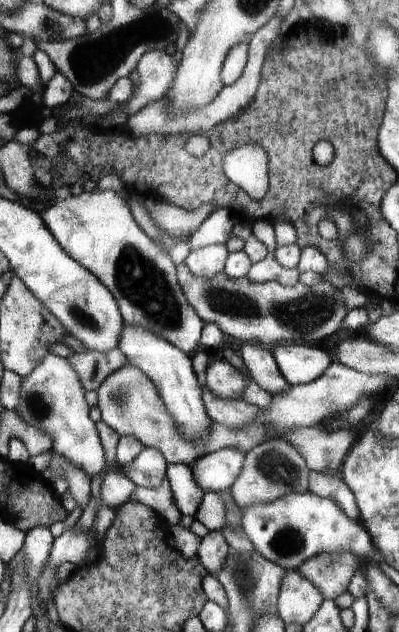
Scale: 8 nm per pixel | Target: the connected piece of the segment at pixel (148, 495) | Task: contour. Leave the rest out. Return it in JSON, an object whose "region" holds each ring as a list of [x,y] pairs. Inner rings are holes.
{"region":[[[167,476],[163,478],[159,488],[136,487],[133,490],[131,502],[145,504],[147,508],[151,508],[153,512],[159,514],[169,526],[176,526],[181,520],[182,515],[179,508],[175,506],[175,500],[171,494],[171,484],[169,484]]]}

